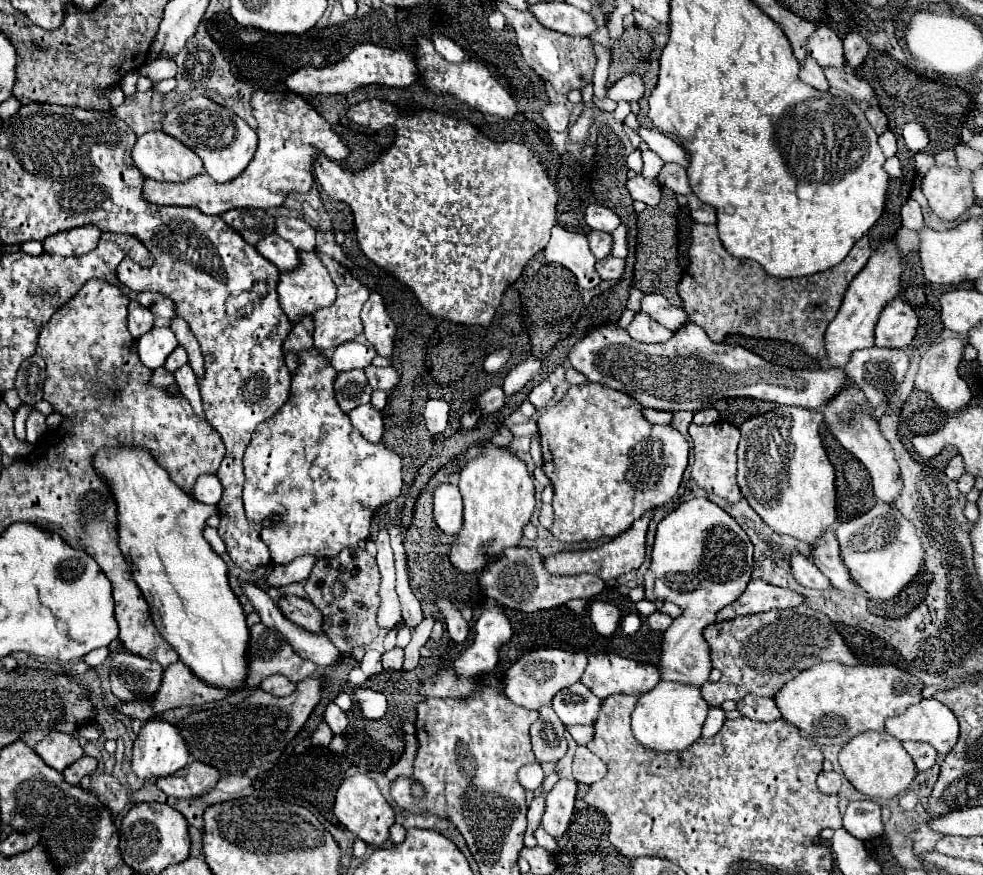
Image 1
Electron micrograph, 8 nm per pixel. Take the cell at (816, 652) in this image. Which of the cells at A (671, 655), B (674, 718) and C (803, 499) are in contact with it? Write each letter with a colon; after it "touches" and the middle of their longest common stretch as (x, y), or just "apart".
A: touches (709, 650)
B: touches (703, 698)
C: apart

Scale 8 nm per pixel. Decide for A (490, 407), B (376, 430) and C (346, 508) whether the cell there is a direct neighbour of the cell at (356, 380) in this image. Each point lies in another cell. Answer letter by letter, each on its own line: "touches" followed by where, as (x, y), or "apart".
A: apart
B: touches (358, 406)
C: touches (336, 397)

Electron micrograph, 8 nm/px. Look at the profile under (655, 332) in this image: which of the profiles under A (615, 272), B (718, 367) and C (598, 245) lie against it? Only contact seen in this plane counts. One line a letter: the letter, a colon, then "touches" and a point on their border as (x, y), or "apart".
A: apart
B: touches (645, 342)
C: apart

